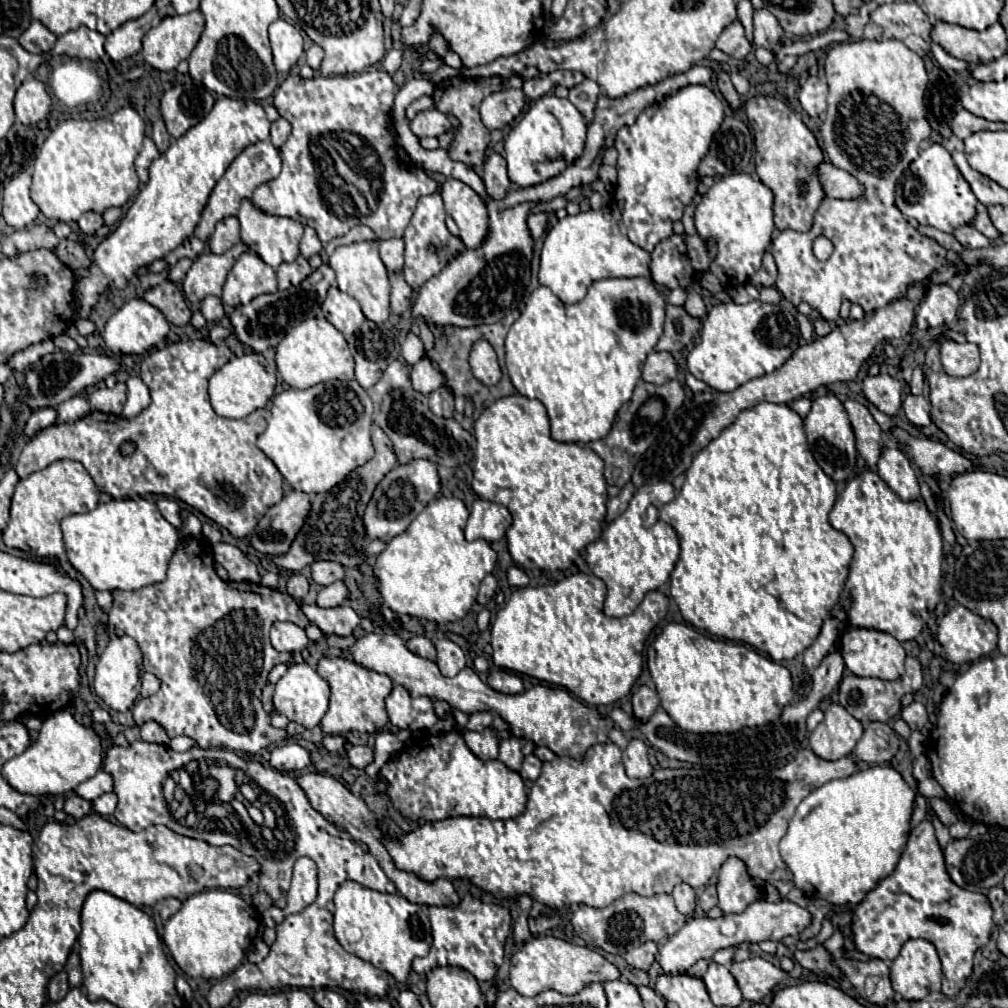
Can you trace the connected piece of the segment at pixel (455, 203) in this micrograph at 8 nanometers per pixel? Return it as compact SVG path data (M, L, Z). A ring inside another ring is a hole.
M448 178L440 184L440 194L444 198L446 214L460 228L460 240L468 246L480 246L482 238L486 238L488 226L488 212L482 204L480 196L464 182L456 178Z

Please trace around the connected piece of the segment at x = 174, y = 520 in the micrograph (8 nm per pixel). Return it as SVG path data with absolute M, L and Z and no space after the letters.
M162 498L156 502L156 508L160 510L160 514L176 528L182 526L182 518L180 518L180 506L178 502L172 502L170 498Z

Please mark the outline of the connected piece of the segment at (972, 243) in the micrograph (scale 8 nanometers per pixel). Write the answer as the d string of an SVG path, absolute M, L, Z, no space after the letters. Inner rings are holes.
M960 226L958 230L954 230L954 236L958 238L958 242L964 248L988 248L994 246L994 242L990 238L986 238L984 234L980 234L974 226Z

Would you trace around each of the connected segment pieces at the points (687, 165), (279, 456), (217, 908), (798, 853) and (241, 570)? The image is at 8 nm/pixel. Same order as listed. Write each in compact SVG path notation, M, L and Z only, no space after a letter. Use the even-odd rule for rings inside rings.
M696 84L678 90L676 94L648 106L634 126L622 128L616 138L614 148L618 150L618 182L614 190L614 200L622 212L622 220L628 228L628 238L644 250L654 250L662 240L674 234L672 224L682 218L684 208L692 202L698 188L698 164L708 154L714 132L720 128L724 120L724 104L714 96L708 86Z
M326 382L306 390L284 390L272 402L272 418L258 436L256 446L276 464L284 480L308 494L326 492L336 486L350 470L374 456L370 440L372 400L356 382Z
M204 890L184 900L182 908L164 922L164 944L176 964L192 978L218 980L230 974L258 936L258 912L228 890Z
M892 766L858 770L852 776L830 780L812 790L796 808L796 814L790 820L790 832L786 832L780 842L780 856L794 874L794 886L806 896L822 898L830 904L860 904L862 898L880 884L880 880L894 872L908 840L912 806L914 790Z
M218 542L214 546L214 560L218 560L218 564L222 564L228 570L230 580L236 580L236 582L242 582L242 580L260 582L260 574L256 570L254 562L250 562L238 546Z

